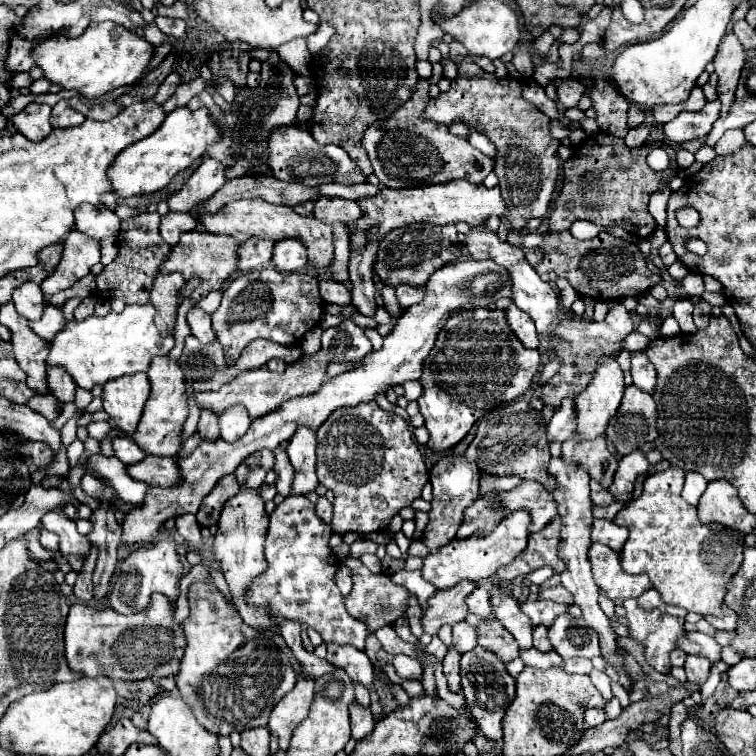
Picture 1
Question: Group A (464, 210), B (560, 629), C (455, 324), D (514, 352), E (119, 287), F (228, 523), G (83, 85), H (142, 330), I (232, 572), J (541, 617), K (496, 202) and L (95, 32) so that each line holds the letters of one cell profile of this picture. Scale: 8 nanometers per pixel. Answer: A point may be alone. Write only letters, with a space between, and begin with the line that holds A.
A K
B
C D
E
F I
G L
H
J

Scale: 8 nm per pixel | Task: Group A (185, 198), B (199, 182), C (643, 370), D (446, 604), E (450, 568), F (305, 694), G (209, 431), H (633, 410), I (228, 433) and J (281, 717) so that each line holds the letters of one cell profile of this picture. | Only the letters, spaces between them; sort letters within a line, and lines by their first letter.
A B
C
D
E
F J
G
H
I

